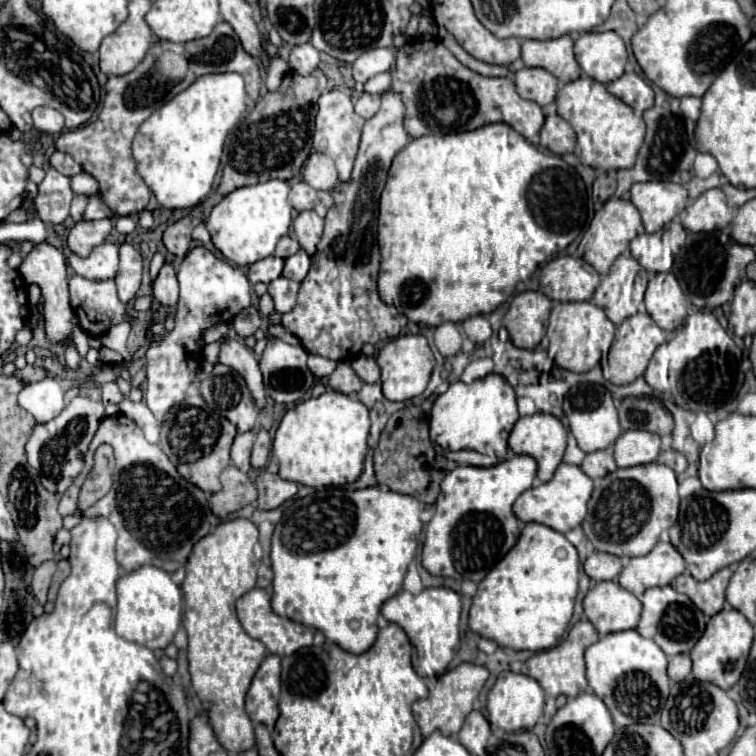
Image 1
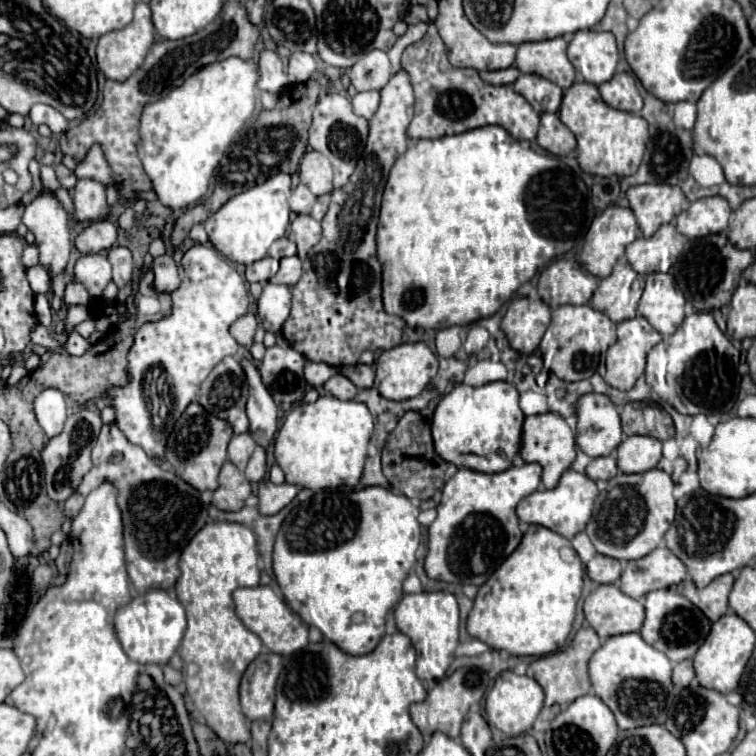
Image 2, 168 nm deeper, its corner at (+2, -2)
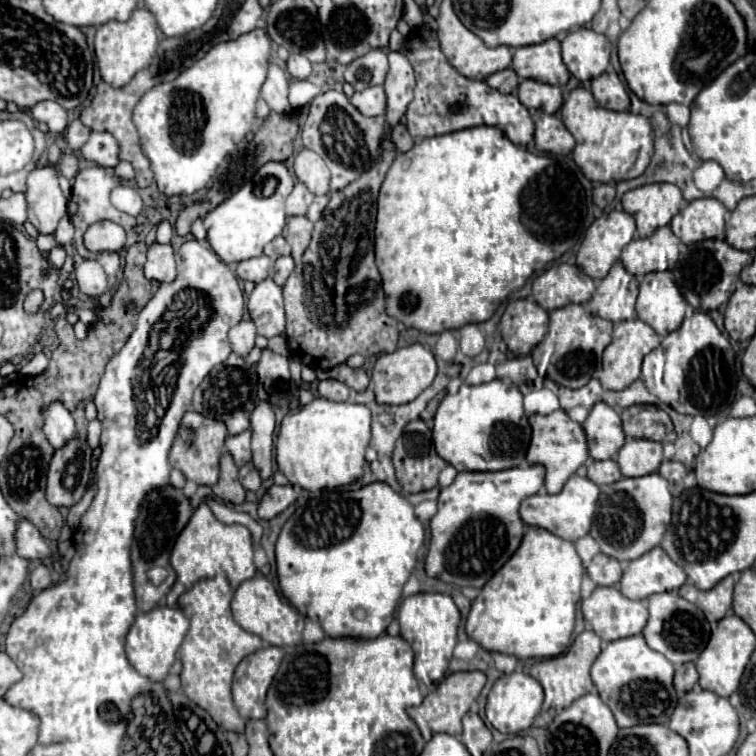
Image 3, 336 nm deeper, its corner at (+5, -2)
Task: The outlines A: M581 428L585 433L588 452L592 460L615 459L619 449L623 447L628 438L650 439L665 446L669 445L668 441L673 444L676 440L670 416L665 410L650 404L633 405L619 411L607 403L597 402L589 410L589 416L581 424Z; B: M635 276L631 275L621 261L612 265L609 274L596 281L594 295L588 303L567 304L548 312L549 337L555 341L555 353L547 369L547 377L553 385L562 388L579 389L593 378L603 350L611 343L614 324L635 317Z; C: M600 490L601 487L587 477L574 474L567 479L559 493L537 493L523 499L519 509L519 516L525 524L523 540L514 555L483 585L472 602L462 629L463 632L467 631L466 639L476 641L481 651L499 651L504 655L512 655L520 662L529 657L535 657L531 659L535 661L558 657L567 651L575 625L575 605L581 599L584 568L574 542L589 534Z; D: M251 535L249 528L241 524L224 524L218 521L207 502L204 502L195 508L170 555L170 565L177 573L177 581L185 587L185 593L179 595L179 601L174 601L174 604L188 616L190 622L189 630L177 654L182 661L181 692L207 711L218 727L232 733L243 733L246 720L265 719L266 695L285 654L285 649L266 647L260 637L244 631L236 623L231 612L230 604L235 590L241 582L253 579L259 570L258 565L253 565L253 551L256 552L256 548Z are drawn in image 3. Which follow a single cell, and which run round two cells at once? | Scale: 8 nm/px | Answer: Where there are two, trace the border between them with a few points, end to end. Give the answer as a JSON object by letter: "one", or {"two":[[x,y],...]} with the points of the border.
{"A":{"two":[[620,411],[621,428],[627,438]]},"B":{"two":[[584,304],[587,310],[606,318],[613,324]]},"C":{"two":[[525,527],[528,525],[541,526],[573,542]]},"D":{"two":[[264,645],[245,656],[233,673],[232,702],[236,711],[245,720]]}}

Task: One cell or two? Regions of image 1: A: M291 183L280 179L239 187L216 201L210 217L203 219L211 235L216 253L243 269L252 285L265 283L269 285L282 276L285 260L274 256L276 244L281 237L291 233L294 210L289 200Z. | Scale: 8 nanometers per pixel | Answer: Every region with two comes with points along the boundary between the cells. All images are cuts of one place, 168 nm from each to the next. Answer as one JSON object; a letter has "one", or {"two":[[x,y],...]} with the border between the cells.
{"A":{"two":[[273,256],[265,256],[256,260],[247,269]]}}

